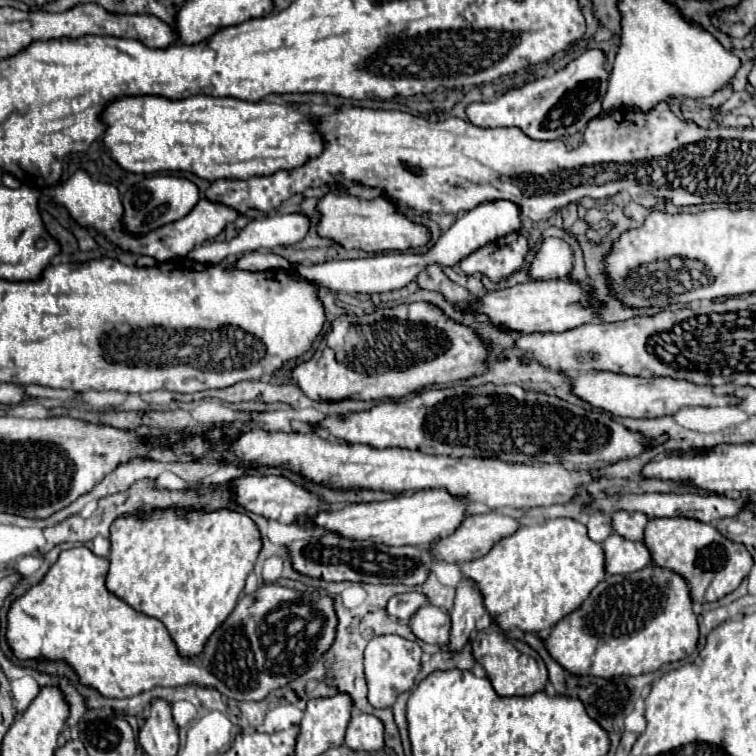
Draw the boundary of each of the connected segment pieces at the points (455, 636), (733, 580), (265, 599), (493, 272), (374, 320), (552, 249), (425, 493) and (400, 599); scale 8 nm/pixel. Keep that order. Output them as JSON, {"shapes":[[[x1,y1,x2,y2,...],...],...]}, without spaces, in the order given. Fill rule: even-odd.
{"shapes":[[[462,579,456,587,454,607,450,611,452,629,450,629,450,643,444,647,450,653,458,653,466,647,470,633,474,629,474,621,482,617,486,611,482,607,482,597,472,581]],[[650,519,644,531,644,543,652,555,652,565,670,569,686,579,694,603,712,603,732,593,752,569,752,555,744,545,722,537,714,525,696,519]],[[88,547,62,551,42,581,32,585,24,595,10,603,6,643,12,653,20,661,64,661,76,671,82,685,96,689,108,699,132,697,156,685,178,687,198,683,202,687,216,687,222,695,238,701,260,701,272,689,284,687,294,677,298,677,298,673,304,673,310,667,310,661,314,661,314,657,322,657,322,653,330,647,330,641,334,641,336,617,332,599,328,595,298,593,286,587,262,585,252,595,240,597,236,609,230,613,226,623,214,631,206,649,198,657,184,659,178,655,174,641,158,619,134,611,130,605,106,591,106,569,108,561,104,557,96,557]],[[510,233,498,241,484,245,482,249,464,257,458,265,466,275,486,275,490,281,506,281,512,273,520,271,526,257,526,235]],[[410,303,392,309,376,309,374,313,362,317,352,315,344,319,350,323,350,329,342,351,334,351,326,345,326,341,322,341,312,359,290,369,290,381,314,401,342,401,350,397,362,401,400,399,426,385,452,383,486,371,488,347,478,339,478,335,470,327,446,319,442,311,434,305]],[[546,237,530,261,528,275,534,281,564,279,578,283,570,273,574,269,574,251,564,239]],[[422,489,418,493,398,495,390,501,356,503,320,511,312,519,312,523,318,529,336,533,338,537,344,539,368,539,372,543,402,547,402,545,428,545,430,541,438,541,438,537,454,533,454,529,464,521,464,517,466,517,466,501,450,497,450,493,442,493,442,489]],[[402,593,402,595,394,595,388,603,386,603,386,613,398,621,408,621,418,607,422,607,426,603,426,597,422,593]]]}

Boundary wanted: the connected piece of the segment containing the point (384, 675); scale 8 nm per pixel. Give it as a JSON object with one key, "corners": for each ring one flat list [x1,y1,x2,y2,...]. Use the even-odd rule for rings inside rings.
{"corners":[[380,635,370,639,364,655,366,665,366,683,368,683,368,703,376,709,388,709,394,705,396,697,404,691,410,691,414,677,420,671,422,649,418,643,402,639,398,635]]}

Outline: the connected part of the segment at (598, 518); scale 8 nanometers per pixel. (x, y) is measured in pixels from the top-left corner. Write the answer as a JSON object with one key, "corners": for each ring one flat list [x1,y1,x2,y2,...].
{"corners":[[590,513,590,519,586,523,586,529,588,529,588,537,596,543,602,543,608,535,612,535,612,529,610,529,610,515,604,515,604,513]]}

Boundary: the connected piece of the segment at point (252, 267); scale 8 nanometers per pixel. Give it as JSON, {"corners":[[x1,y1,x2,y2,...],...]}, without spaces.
{"corners":[[252,251,252,253,238,257,234,267,242,269,242,271,266,271,266,269,284,269,286,271,290,267,290,263,284,257,274,255,270,251]]}

